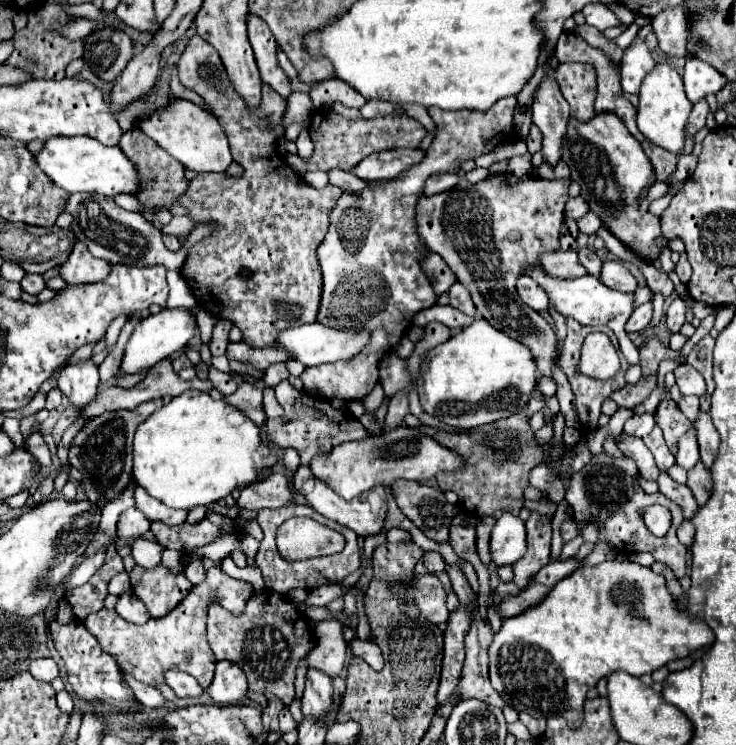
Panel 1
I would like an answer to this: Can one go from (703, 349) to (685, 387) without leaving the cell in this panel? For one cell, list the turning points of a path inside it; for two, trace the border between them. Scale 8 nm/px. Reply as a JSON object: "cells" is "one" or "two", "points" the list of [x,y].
{"cells":"two","points":[[687,363],[696,368],[705,378],[707,392]]}

